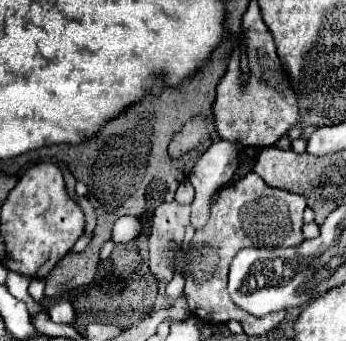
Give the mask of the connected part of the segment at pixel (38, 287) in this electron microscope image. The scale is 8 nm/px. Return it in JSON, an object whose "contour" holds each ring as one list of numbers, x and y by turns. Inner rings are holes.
{"contour":[[33,279,31,285,29,285,29,295,41,303,45,299,45,281,39,281,39,279]]}

